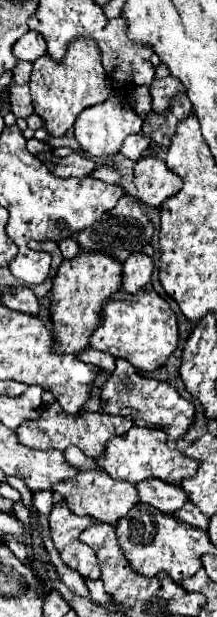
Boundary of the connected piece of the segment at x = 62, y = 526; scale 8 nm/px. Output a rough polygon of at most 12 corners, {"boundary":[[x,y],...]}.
{"boundary":[[63,502],[49,514],[51,540],[61,560],[97,580],[99,564],[79,534],[95,524]]}

